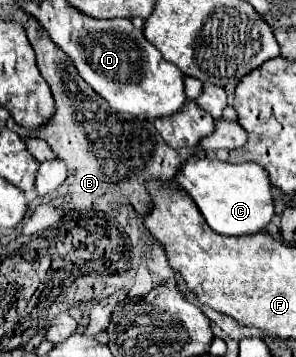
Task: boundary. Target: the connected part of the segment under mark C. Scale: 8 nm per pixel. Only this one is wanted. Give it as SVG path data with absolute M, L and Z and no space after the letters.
M190 158L180 166L174 182L194 200L208 226L218 234L242 236L262 232L274 216L270 182L258 164L228 164L212 158Z

